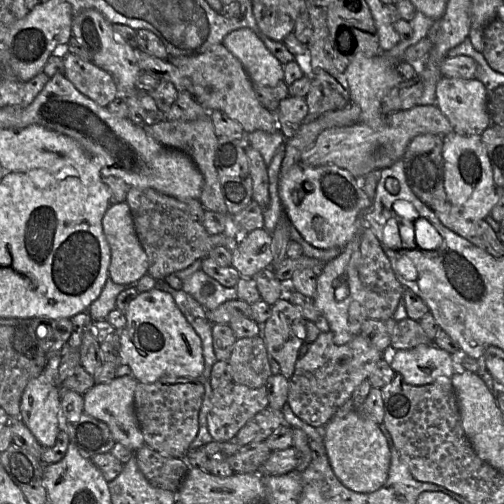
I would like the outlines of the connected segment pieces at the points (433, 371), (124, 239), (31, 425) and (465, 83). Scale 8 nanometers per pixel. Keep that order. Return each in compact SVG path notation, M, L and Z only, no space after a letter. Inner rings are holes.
M435 344L419 345L411 350L389 351L391 368L413 386L433 383L437 378L455 374L452 354Z
M127 203L110 205L102 227L111 252L109 278L120 285L136 283L147 274L148 257L135 232Z
M61 358L48 359L42 373L28 382L20 402L20 419L43 447L52 447L60 431L60 396L54 378Z
M442 77L436 87L436 106L460 135L480 136L493 124L488 112L488 91L477 78Z

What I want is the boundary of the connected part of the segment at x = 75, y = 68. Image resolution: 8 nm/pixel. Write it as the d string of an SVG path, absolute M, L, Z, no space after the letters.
M69 52L64 55L63 63L64 76L98 105L106 107L119 95L113 77L91 61Z

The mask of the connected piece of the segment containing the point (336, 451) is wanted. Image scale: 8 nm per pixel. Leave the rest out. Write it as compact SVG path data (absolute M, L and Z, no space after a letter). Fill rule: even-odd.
M360 408L344 417L333 417L322 428L322 432L329 463L344 486L355 492L371 493L386 483L391 463L387 439L379 424L364 414Z

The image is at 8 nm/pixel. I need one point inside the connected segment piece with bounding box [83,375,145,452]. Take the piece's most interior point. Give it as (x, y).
(113, 403)

